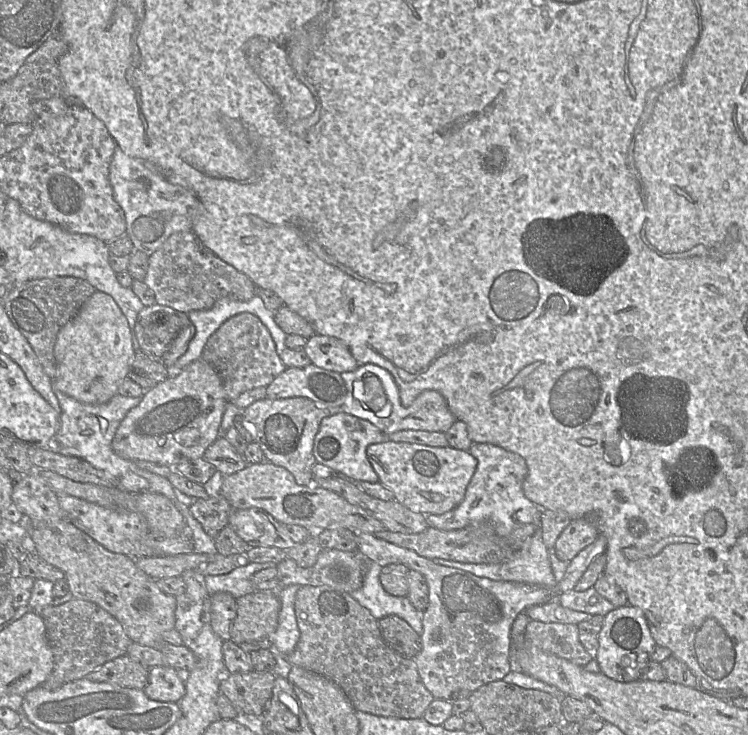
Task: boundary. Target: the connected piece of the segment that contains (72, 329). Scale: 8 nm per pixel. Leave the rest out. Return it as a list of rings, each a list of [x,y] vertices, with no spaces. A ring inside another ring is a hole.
[[[97,290],[58,334],[54,347],[54,356],[57,362],[57,376],[54,380],[54,387],[85,404],[106,403],[118,394],[120,383],[128,377],[134,354],[127,318],[109,294]]]

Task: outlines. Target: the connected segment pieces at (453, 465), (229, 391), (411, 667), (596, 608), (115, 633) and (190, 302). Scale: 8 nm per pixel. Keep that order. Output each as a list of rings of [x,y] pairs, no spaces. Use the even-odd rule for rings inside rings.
[[[386,441],[369,445],[366,455],[379,482],[393,492],[394,499],[412,512],[426,517],[456,508],[463,500],[477,467],[476,458],[468,451],[450,446],[432,447]]]
[[[248,312],[229,318],[210,336],[201,359],[209,363],[220,376],[228,402],[233,402],[248,390],[267,387],[286,369],[270,332],[256,315]]]
[[[300,586],[295,596],[295,615],[300,638],[294,650],[285,655],[292,666],[332,680],[345,692],[355,710],[399,719],[423,717],[435,698],[424,686],[414,660],[401,656],[385,644],[379,631],[378,620],[350,594],[330,586]]]
[[[592,586],[585,591],[567,591],[558,596],[559,603],[571,610],[593,615],[606,616],[615,607],[610,601],[601,596]]]
[[[74,598],[60,606],[51,604],[36,613],[44,621],[54,657],[53,670],[42,685],[47,690],[56,690],[66,683],[85,678],[106,662],[125,655],[132,643],[120,622],[90,601]]]
[[[193,231],[172,234],[149,256],[144,282],[153,292],[157,304],[183,313],[209,309],[224,297],[248,301],[256,293],[255,284],[244,273],[204,247]]]

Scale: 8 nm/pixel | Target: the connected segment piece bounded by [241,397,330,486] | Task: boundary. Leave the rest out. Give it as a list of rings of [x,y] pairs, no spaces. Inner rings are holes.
[[[304,397],[281,399],[264,398],[243,409],[241,415],[245,419],[245,427],[247,428],[247,426],[249,426],[253,441],[262,449],[264,459],[276,466],[287,469],[293,475],[298,485],[310,485],[314,477],[313,466],[317,463],[313,454],[314,439],[319,430],[321,421],[330,415],[330,411]]]

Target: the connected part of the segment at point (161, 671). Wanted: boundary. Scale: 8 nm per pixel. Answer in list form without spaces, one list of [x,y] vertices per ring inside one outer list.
[[[169,665],[153,667],[143,690],[151,700],[178,703],[186,693],[184,675]]]

